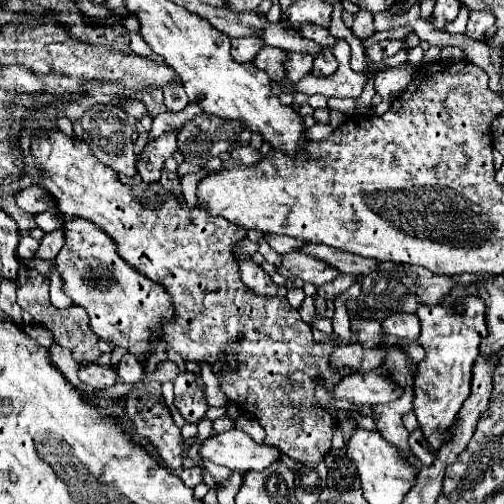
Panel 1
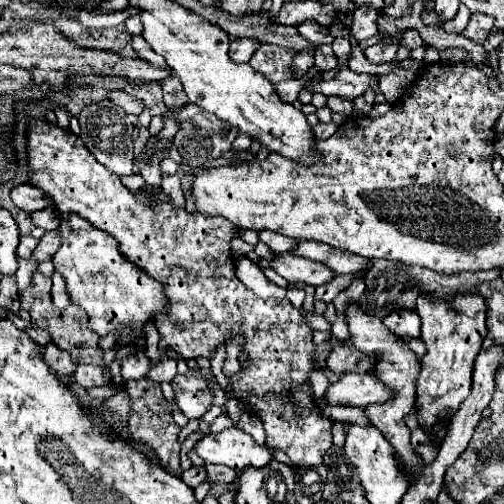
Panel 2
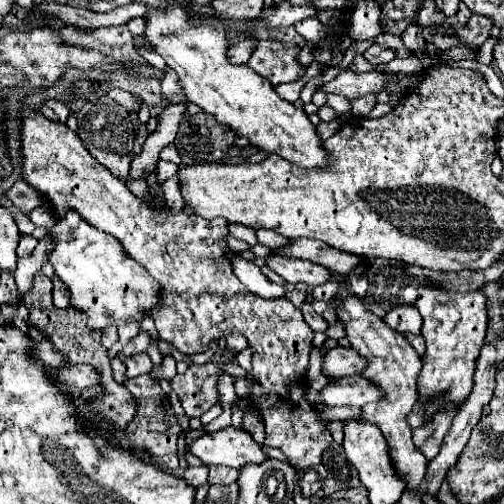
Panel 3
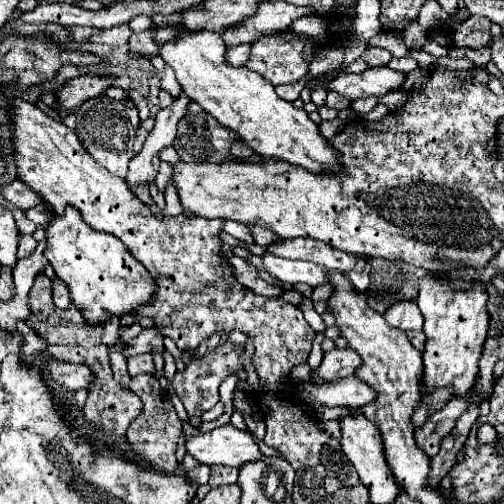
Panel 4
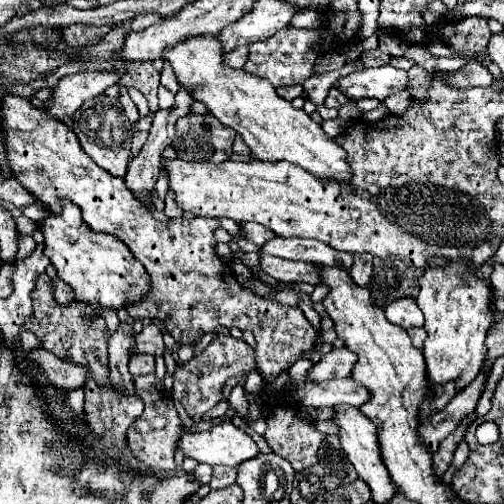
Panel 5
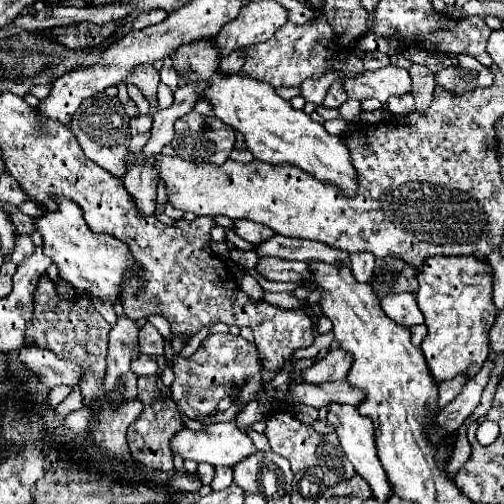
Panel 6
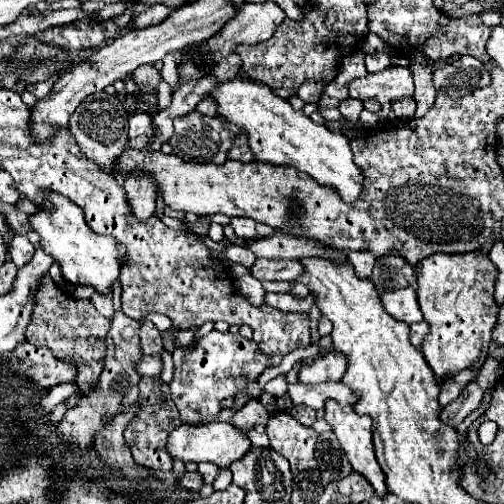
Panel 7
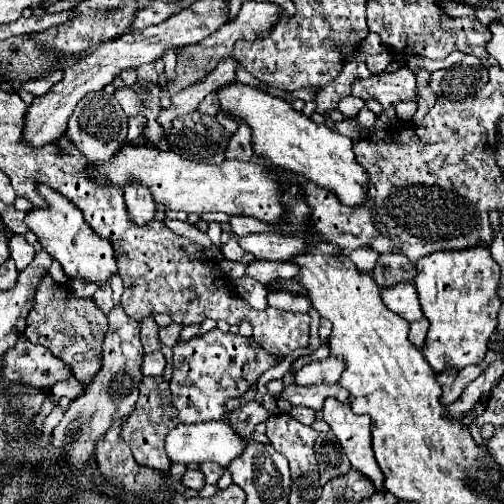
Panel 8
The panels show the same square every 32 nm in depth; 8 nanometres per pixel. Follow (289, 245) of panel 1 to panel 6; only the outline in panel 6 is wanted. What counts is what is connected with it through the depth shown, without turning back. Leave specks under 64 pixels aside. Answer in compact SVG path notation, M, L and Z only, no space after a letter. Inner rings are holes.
M236 220L236 234L242 236L244 240L252 242L252 244L260 244L268 238L274 236L274 232L270 228L264 228L264 224L256 224L256 222L246 222L246 220Z

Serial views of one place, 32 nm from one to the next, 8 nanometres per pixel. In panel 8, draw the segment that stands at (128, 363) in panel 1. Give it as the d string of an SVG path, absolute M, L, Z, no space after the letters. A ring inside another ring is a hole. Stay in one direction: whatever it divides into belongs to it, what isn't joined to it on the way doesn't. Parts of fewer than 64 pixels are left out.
M154 352L154 354L146 354L140 366L140 372L144 376L160 376L164 372L164 356L162 352Z

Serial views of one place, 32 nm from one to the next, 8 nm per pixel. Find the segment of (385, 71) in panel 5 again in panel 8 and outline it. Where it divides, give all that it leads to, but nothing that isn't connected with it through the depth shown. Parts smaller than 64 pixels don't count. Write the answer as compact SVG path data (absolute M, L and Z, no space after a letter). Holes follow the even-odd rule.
M400 68L396 72L380 72L372 74L366 80L352 82L352 96L360 96L364 102L376 98L384 110L382 120L390 118L390 104L416 100L416 78L408 68Z

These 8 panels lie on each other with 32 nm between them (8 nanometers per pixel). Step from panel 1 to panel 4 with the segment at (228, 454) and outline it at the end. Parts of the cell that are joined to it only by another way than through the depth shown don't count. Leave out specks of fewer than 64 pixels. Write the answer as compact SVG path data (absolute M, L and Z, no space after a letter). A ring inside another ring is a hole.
M232 424L186 440L186 452L208 466L224 464L240 468L246 462L262 460L262 452L252 434L238 430Z

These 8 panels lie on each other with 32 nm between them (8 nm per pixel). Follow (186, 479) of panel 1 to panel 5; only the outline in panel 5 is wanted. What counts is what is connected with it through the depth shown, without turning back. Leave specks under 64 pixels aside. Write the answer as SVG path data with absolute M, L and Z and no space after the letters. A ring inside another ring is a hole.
M198 464L196 470L192 472L192 476L194 476L194 480L198 480L200 484L208 484L210 478L212 478L212 466L208 466L208 464Z

